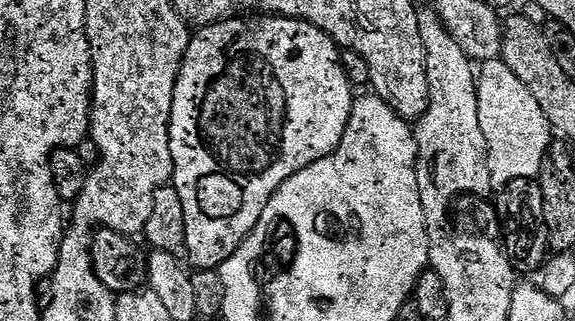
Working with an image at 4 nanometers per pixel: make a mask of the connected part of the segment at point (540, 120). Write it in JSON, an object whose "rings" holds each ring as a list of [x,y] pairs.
{"rings":[[[502,58],[498,60],[484,60],[477,72],[475,81],[477,90],[477,114],[481,118],[481,134],[485,134],[487,143],[487,169],[491,175],[492,185],[499,186],[504,183],[503,168],[519,168],[515,170],[537,170],[541,166],[541,158],[545,150],[553,140],[553,129],[551,123],[545,118],[541,106],[537,106],[537,98],[529,94],[529,86],[505,66]]]}

